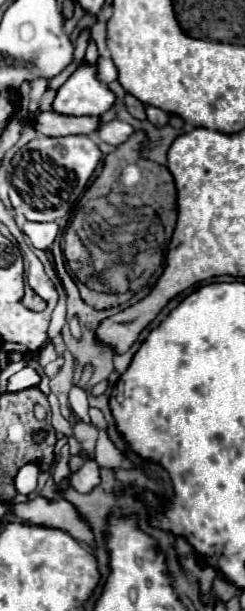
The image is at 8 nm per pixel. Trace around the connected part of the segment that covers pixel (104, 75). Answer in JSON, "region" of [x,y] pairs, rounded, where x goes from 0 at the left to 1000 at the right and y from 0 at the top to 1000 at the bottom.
{"region":[[[404,93],[404,129],[437,139],[478,129],[478,110],[445,93]]]}

